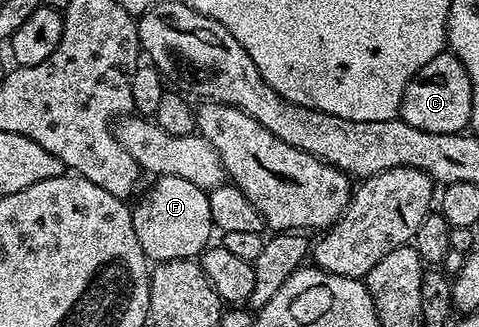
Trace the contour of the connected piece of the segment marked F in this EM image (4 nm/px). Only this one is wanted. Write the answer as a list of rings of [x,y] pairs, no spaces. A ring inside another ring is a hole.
[[[157,176],[154,183],[142,195],[138,204],[133,204],[136,237],[140,241],[140,249],[144,249],[147,260],[155,264],[173,259],[192,259],[201,256],[207,247],[211,246],[210,234],[215,234],[216,228],[212,221],[212,209],[208,209],[208,194],[201,191],[192,181],[184,181],[180,177]]]

